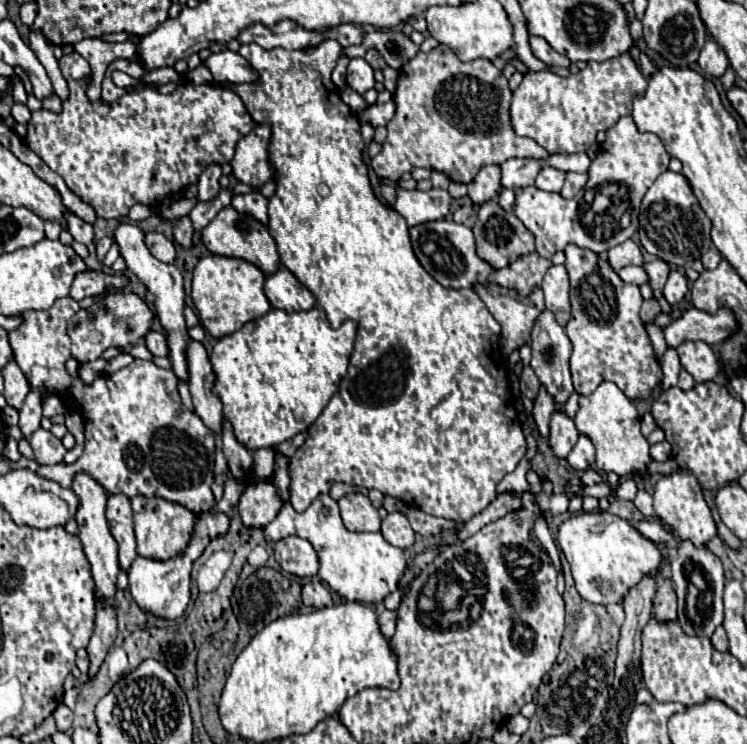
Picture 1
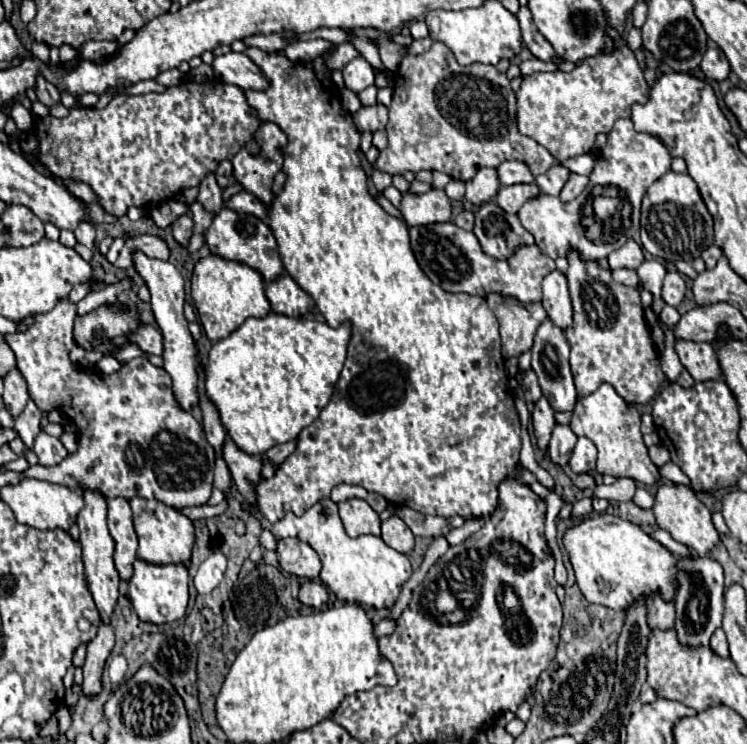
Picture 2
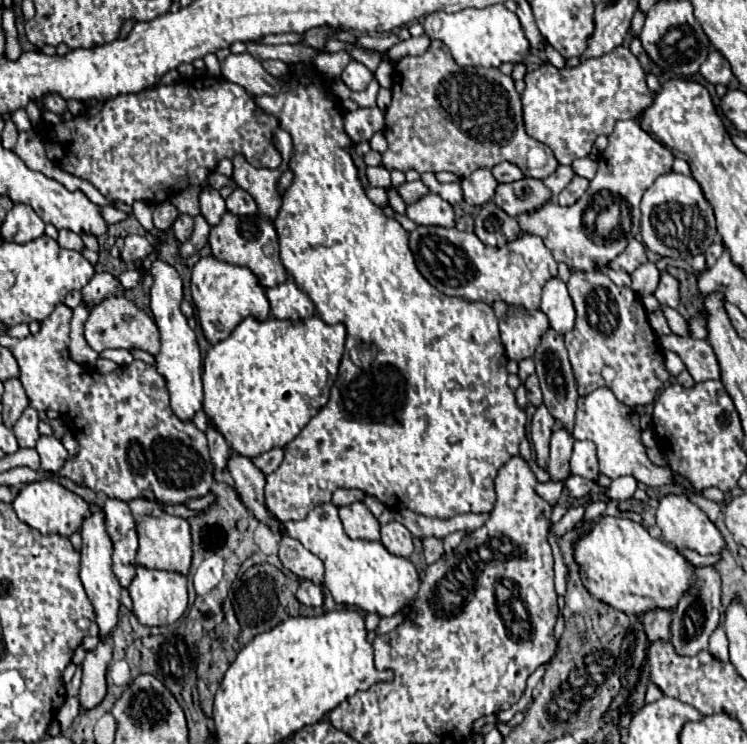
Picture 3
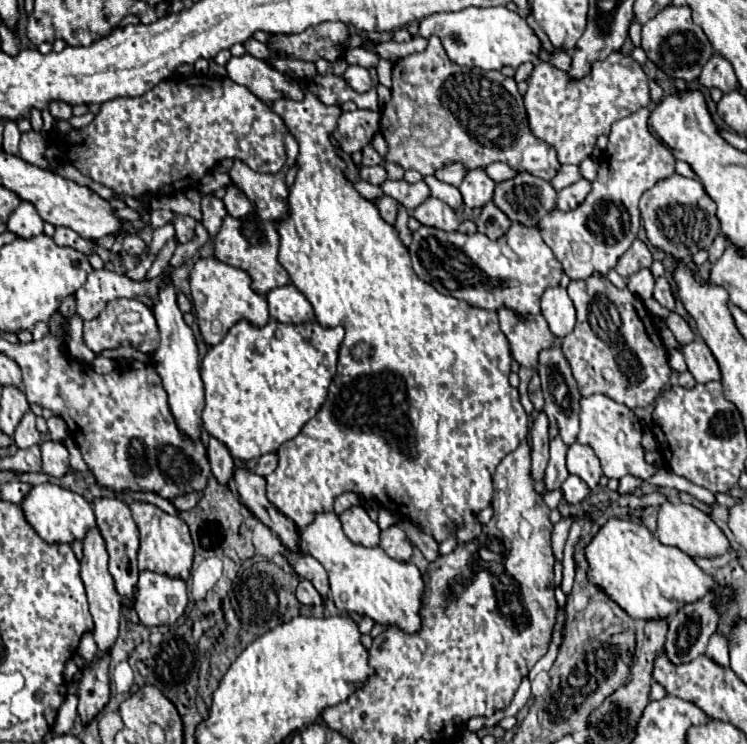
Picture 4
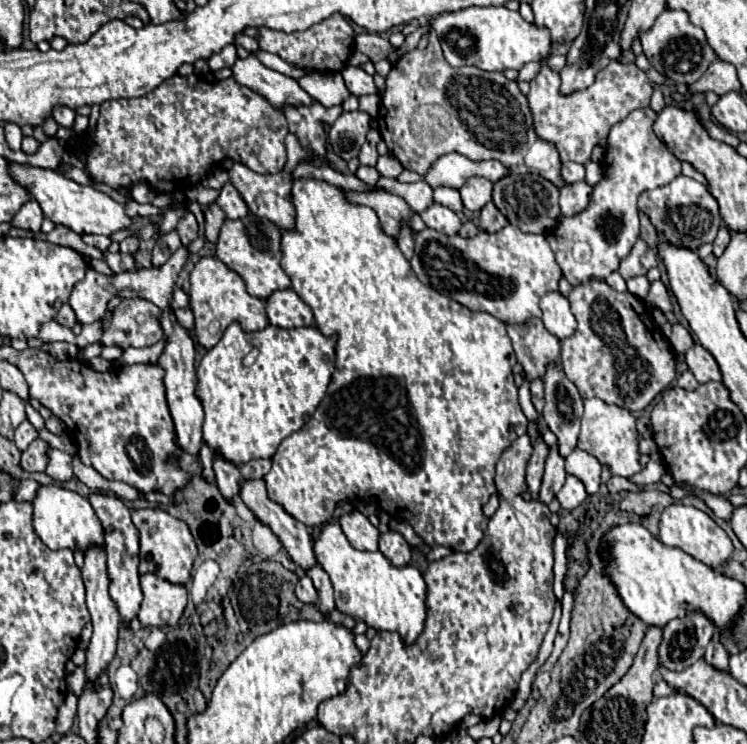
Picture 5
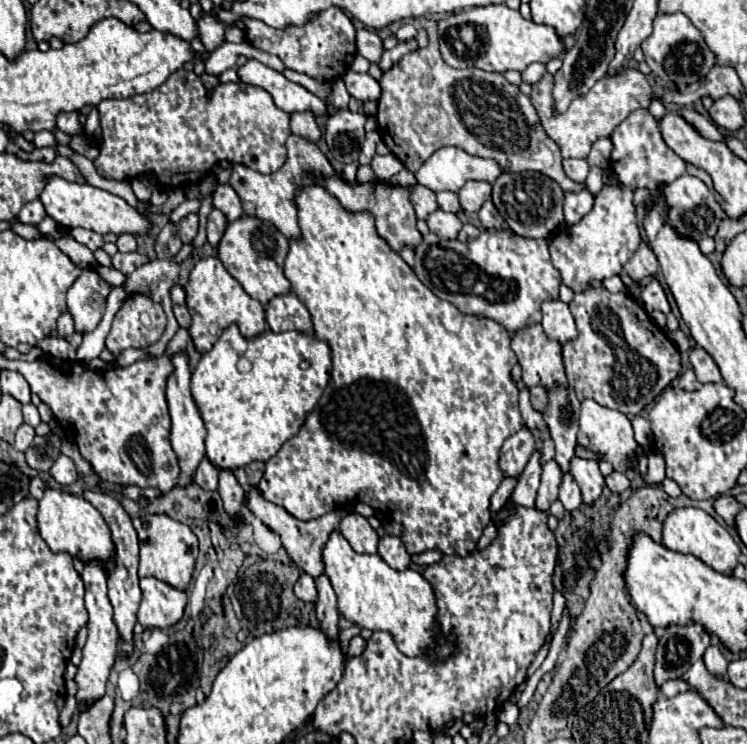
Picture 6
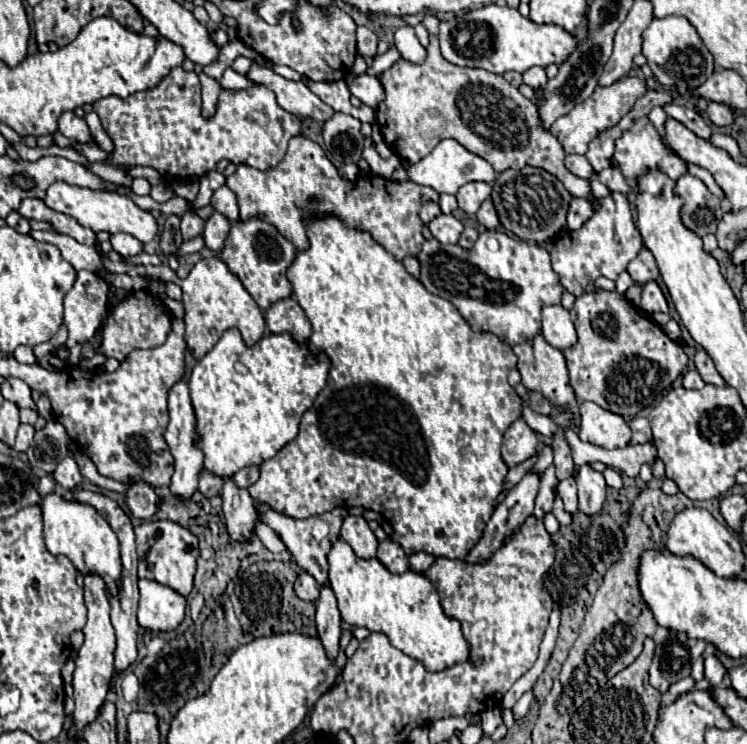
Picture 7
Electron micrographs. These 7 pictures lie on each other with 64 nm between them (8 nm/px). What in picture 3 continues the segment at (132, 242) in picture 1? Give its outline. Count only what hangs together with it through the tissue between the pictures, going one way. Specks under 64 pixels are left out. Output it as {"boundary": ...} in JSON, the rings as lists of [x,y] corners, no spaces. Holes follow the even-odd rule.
{"boundary":[[[156,260],[152,268],[148,270],[154,276],[154,284],[150,288],[152,296],[152,314],[156,320],[156,326],[160,330],[160,352],[154,356],[156,358],[156,370],[164,376],[166,388],[170,392],[170,406],[174,414],[180,420],[192,420],[198,410],[202,410],[202,400],[204,400],[204,390],[202,390],[202,358],[200,358],[200,348],[196,342],[194,330],[188,326],[184,314],[180,312],[180,302],[182,302],[182,280],[178,272],[168,266],[162,260]]]}

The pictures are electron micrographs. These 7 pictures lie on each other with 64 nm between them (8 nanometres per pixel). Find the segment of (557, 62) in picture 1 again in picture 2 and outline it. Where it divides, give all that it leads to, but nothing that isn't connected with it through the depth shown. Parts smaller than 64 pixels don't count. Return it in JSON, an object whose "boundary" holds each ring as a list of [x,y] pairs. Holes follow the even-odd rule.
{"boundary":[[[520,8],[520,12],[516,14],[516,18],[520,20],[520,28],[522,28],[522,38],[524,38],[524,46],[540,60],[548,60],[552,62],[556,52],[550,46],[550,42],[538,32],[538,28],[532,22],[532,14],[528,8]]]}

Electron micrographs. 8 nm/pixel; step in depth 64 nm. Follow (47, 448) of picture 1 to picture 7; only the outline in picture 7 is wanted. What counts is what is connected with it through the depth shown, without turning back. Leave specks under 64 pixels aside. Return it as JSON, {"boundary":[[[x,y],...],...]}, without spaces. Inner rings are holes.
{"boundary":[[[70,456],[64,458],[62,462],[58,462],[58,468],[54,470],[54,478],[64,490],[72,490],[72,488],[76,488],[76,486],[80,486],[84,482],[84,478],[82,478],[82,474],[78,470],[78,464]]]}

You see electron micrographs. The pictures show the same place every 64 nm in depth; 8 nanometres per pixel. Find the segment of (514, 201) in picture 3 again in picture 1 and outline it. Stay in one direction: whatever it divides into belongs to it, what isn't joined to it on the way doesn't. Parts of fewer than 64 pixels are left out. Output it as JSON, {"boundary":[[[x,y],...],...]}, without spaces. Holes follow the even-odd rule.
{"boundary":[[[502,188],[502,190],[500,190],[500,196],[498,196],[498,204],[500,204],[506,212],[512,212],[512,208],[514,208],[514,198],[516,198],[516,190]]]}

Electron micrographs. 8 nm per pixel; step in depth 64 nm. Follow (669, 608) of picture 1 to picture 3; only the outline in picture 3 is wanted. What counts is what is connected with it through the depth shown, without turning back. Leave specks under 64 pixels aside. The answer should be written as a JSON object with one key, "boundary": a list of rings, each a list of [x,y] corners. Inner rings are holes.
{"boundary":[[[652,610],[648,614],[642,616],[642,622],[644,622],[644,630],[646,630],[646,638],[648,638],[648,644],[654,644],[662,638],[670,638],[670,622],[672,622],[672,616],[668,610]]]}

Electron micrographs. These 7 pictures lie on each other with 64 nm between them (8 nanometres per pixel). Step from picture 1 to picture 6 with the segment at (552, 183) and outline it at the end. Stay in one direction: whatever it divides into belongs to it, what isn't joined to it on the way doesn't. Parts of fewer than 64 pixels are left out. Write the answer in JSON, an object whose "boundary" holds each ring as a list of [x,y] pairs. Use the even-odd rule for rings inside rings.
{"boundary":[[[566,158],[564,160],[564,172],[576,182],[584,182],[588,176],[588,170],[590,170],[590,164],[582,158]]]}

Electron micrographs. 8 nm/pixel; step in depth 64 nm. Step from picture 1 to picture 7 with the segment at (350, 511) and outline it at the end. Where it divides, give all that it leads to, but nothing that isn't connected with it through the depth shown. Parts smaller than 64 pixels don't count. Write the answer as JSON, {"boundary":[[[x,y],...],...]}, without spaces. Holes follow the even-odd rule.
{"boundary":[[[346,516],[342,530],[340,530],[340,538],[350,544],[356,556],[364,560],[376,556],[378,540],[362,516]]]}

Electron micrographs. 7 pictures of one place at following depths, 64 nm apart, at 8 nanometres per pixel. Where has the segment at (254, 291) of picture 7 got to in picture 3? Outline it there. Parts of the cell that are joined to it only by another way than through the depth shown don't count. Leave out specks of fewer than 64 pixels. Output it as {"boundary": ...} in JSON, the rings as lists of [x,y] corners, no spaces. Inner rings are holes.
{"boundary":[[[226,212],[222,216],[220,224],[210,230],[210,240],[208,242],[212,246],[214,258],[218,258],[222,262],[228,262],[228,264],[250,268],[252,274],[258,278],[262,288],[278,286],[278,284],[288,280],[288,272],[278,258],[278,236],[276,236],[274,224],[266,218],[260,218],[258,214],[240,218],[240,216],[234,216],[234,214]]]}

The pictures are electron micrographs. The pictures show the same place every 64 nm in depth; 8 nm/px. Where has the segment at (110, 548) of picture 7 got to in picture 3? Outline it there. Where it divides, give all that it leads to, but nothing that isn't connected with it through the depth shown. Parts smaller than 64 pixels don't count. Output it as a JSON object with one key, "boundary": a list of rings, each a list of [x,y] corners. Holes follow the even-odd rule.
{"boundary":[[[40,480],[24,484],[12,502],[18,518],[26,522],[28,526],[36,528],[40,534],[60,534],[64,538],[70,538],[74,532],[80,532],[82,522],[90,516],[90,506],[84,498],[78,494],[66,490],[64,486],[52,482],[52,480]]]}

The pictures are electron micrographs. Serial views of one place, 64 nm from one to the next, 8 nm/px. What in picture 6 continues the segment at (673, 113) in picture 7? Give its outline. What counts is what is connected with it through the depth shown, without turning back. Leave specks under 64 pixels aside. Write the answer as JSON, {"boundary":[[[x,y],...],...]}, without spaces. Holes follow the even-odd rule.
{"boundary":[[[680,108],[680,110],[676,110],[676,114],[682,116],[682,118],[686,118],[686,122],[690,122],[704,138],[708,138],[708,140],[720,140],[722,138],[722,134],[718,132],[718,128],[710,120],[706,120],[704,116],[700,116],[696,110]]]}

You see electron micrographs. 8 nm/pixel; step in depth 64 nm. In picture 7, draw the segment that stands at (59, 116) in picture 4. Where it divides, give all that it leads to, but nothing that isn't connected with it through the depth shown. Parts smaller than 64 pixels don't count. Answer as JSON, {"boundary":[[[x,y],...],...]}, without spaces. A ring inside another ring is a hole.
{"boundary":[[[64,112],[58,120],[58,128],[70,140],[76,140],[76,142],[82,142],[82,144],[96,144],[86,120],[78,118],[74,112]]]}

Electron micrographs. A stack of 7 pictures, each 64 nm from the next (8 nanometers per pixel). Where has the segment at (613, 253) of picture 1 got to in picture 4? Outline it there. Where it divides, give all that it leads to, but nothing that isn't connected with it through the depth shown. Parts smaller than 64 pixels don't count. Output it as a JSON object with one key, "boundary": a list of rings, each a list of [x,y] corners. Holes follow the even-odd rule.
{"boundary":[[[634,240],[634,244],[630,246],[630,250],[618,260],[616,264],[616,272],[622,276],[632,276],[642,268],[650,268],[652,266],[652,254],[648,250],[648,246],[642,240]]]}

